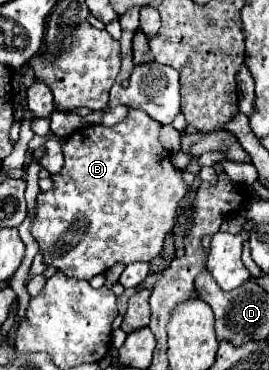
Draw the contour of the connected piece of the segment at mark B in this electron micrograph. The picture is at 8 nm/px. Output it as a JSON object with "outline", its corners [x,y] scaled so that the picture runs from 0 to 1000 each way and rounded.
{"outline":[[[483,289],[476,295],[476,311],[416,338],[416,343],[387,343],[387,338],[320,338],[320,343],[297,343],[283,349],[245,392],[238,392],[238,451],[223,468],[208,473],[186,473],[186,484],[201,489],[201,505],[186,516],[149,516],[141,532],[134,532],[134,565],[126,565],[126,586],[119,592],[119,641],[134,646],[134,657],[149,662],[149,678],[156,678],[156,711],[171,722],[201,722],[208,732],[238,738],[245,749],[283,749],[283,754],[320,754],[335,759],[349,743],[372,743],[387,732],[401,732],[424,711],[461,711],[461,716],[483,716],[498,705],[565,705],[580,689],[602,684],[602,662],[610,662],[610,646],[617,635],[639,624],[647,614],[647,586],[654,586],[654,559],[662,559],[662,543],[691,527],[699,516],[699,500],[684,495],[677,484],[677,462],[662,451],[639,446],[632,435],[632,414],[595,392],[587,381],[587,359],[595,359],[595,338],[580,327],[565,327],[565,316],[550,305],[528,305],[528,295],[498,295]]]}

